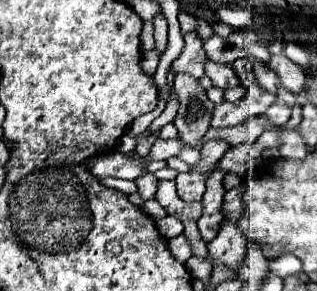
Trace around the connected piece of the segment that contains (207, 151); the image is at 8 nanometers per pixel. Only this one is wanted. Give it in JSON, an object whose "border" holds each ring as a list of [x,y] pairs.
{"border":[[[208,142],[208,144],[204,144],[202,150],[200,150],[202,162],[198,164],[198,168],[212,168],[212,166],[216,166],[226,150],[228,150],[226,142]]]}

